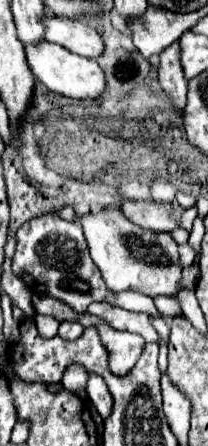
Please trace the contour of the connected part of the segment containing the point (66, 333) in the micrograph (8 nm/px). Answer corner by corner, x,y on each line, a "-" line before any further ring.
61,322
59,326
59,336
63,340
77,340
83,334
83,326
79,322

